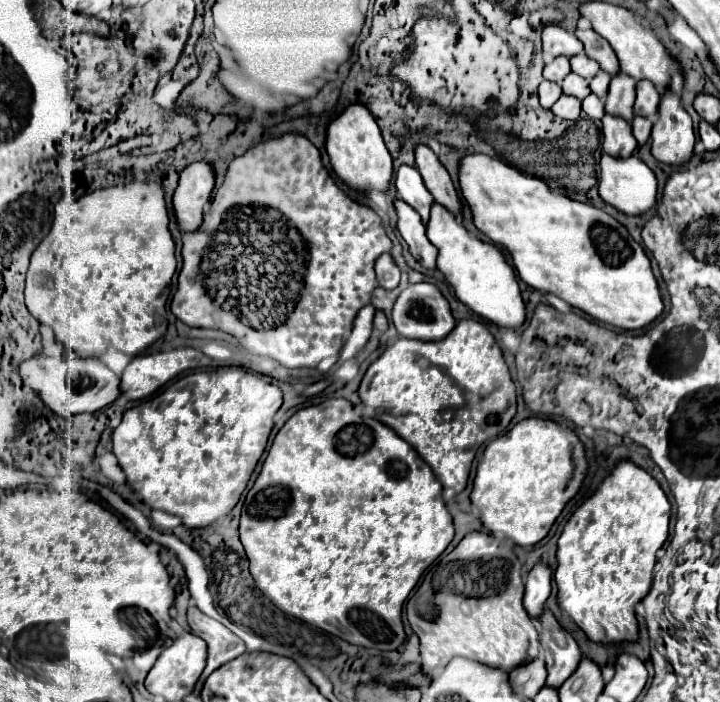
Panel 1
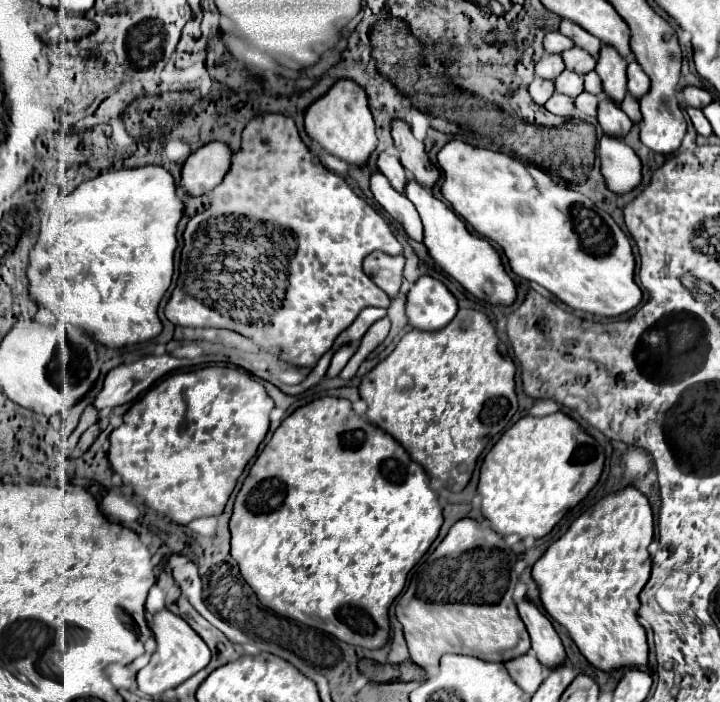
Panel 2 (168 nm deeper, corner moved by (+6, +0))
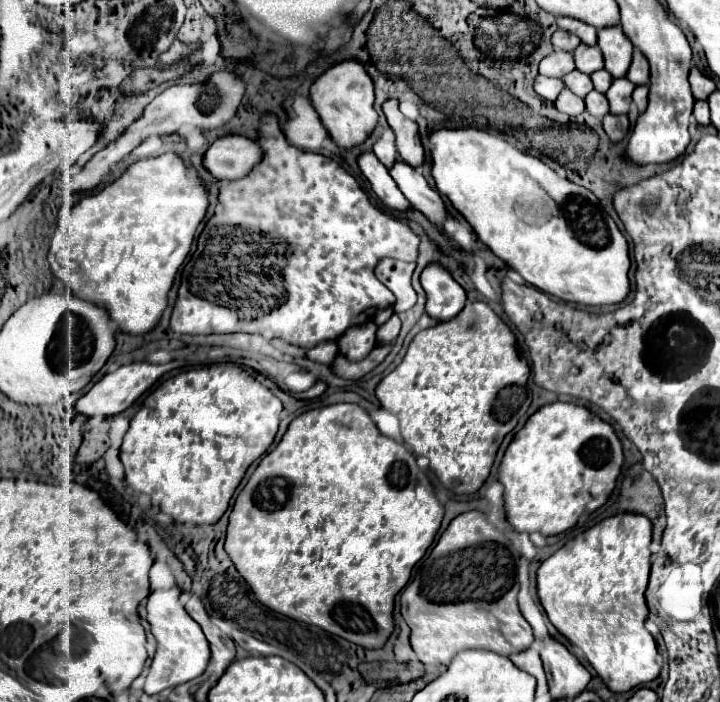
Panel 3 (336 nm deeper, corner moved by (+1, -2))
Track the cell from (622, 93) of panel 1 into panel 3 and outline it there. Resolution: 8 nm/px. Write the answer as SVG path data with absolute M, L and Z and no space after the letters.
M611 25L603 27L597 31L597 45L603 51L605 57L605 69L619 79L621 75L627 75L631 55L633 55L633 45L623 33L621 25Z

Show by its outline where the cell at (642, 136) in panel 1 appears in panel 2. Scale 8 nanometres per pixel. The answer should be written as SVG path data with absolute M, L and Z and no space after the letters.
M626 95L626 99L620 103L620 107L622 107L622 111L624 111L634 123L638 123L638 121L642 119L642 113L640 113L640 107L638 107L638 101L636 101L632 95Z

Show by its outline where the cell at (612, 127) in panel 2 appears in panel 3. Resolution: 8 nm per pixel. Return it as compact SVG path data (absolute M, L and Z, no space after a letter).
M621 77L621 79L613 81L613 87L609 87L609 91L607 91L611 113L615 113L615 115L629 113L633 89L635 89L635 85L627 77Z

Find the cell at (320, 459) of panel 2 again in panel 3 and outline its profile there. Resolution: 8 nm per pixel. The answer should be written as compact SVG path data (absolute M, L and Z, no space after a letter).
M339 403L339 405L307 411L299 415L297 419L293 419L283 439L279 441L279 445L267 457L263 457L263 461L257 465L257 469L253 471L253 475L249 477L247 485L243 487L243 491L239 493L233 505L233 511L229 515L229 525L227 525L225 551L231 557L237 571L241 573L241 577L249 583L257 599L261 599L261 603L265 603L265 607L269 607L271 611L303 621L307 625L321 627L355 645L361 645L367 649L379 649L385 645L385 641L393 633L391 613L393 613L395 595L407 585L413 565L425 557L441 527L441 519L443 519L443 505L437 501L427 475L417 467L415 457L405 449L405 445L383 435L375 427L367 411L361 409L359 405Z

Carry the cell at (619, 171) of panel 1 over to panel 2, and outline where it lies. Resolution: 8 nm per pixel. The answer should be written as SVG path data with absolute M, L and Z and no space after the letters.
M602 137L598 153L600 173L608 191L616 195L626 195L642 183L642 163L624 141L614 137Z

